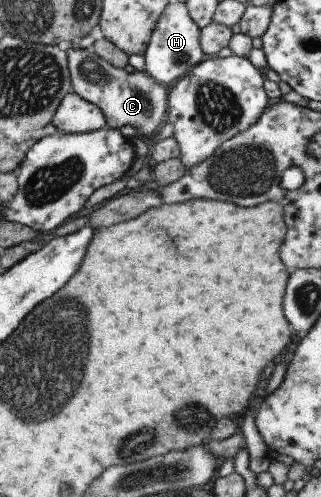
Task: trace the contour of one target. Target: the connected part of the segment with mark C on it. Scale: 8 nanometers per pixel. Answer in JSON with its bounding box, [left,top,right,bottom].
[66,48,166,144]

